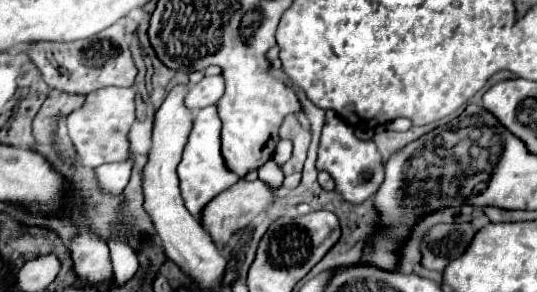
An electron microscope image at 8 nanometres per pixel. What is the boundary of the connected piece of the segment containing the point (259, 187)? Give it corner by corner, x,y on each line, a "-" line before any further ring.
239,180
237,184
233,184
231,188
227,188
225,192
221,192
217,198
211,200
211,206
207,206
203,210
203,218
201,218
201,224
209,230
211,238
215,242
223,242
227,244
231,234
235,234
237,230
249,226
259,214
265,214
267,208
275,202
277,198
277,190
273,190
271,186
267,186
263,180
253,180
253,182
245,182
245,180

